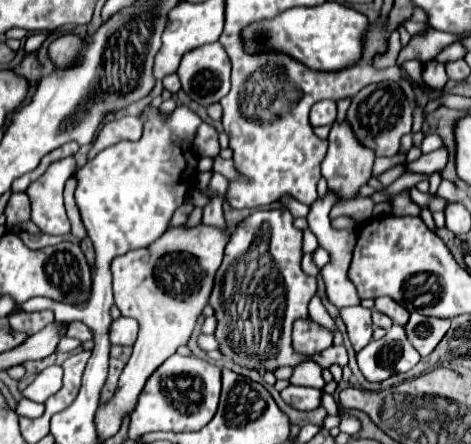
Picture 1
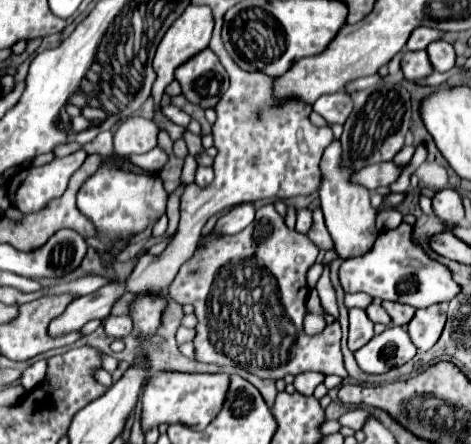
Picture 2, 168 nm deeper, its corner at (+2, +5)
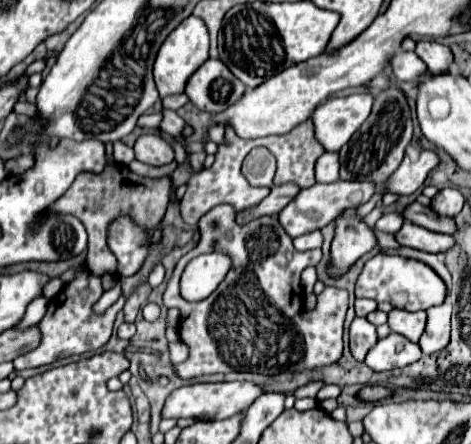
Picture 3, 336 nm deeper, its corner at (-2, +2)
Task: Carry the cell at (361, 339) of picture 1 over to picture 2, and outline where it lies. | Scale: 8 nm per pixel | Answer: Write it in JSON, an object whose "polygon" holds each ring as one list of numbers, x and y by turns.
{"polygon":[[362,308,350,310,350,336,348,336,348,348,354,352,362,348,372,336,374,336,374,322,366,316]]}

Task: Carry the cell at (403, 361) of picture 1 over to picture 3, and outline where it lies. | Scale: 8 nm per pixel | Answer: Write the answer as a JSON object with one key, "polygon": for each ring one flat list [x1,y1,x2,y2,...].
{"polygon":[[390,333,386,339,380,339,372,351,366,355,366,365,372,371,390,371,406,367,422,357,422,351,416,343,408,341,398,333]]}

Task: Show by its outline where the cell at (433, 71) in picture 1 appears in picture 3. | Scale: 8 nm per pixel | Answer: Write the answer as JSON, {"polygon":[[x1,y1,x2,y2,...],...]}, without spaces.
{"polygon":[[398,51,390,63,392,63,392,73,398,81,416,81,426,71,422,59,412,51]]}

